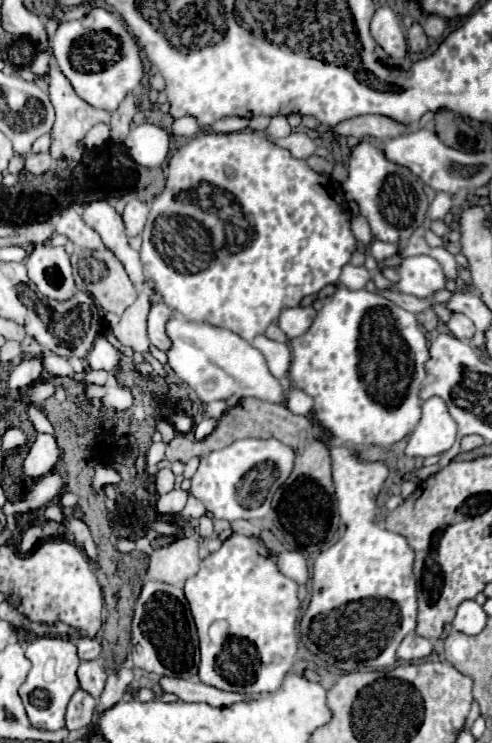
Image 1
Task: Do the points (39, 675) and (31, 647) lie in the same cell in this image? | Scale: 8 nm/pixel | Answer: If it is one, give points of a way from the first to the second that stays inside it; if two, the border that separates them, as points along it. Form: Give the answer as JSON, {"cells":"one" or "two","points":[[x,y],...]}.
{"cells":"one","points":[[41,660]]}

